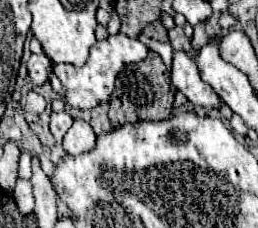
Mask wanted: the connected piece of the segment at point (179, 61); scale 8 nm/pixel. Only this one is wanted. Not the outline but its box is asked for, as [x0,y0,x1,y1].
[170,51,220,109]

